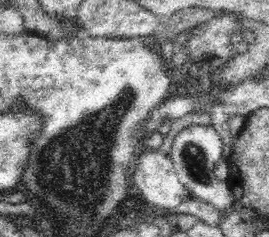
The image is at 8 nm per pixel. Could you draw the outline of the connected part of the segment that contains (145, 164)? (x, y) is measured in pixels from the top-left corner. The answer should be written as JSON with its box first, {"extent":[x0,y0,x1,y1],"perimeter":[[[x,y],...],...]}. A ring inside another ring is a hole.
{"extent":[133,145,188,212],"perimeter":[[[165,145],[159,150],[149,152],[140,149],[136,154],[136,170],[133,176],[134,185],[141,191],[141,199],[145,200],[161,212],[171,212],[183,199],[187,198],[188,191],[178,179],[176,169],[165,151],[171,145]]]}

